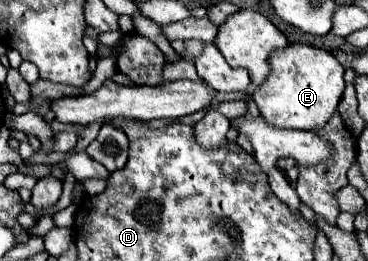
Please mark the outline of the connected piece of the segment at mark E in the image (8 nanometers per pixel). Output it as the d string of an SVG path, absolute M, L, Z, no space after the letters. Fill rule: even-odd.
M288 45L270 55L272 75L254 91L254 101L266 123L282 129L322 129L338 109L344 93L344 67L334 55L308 47L308 45Z

